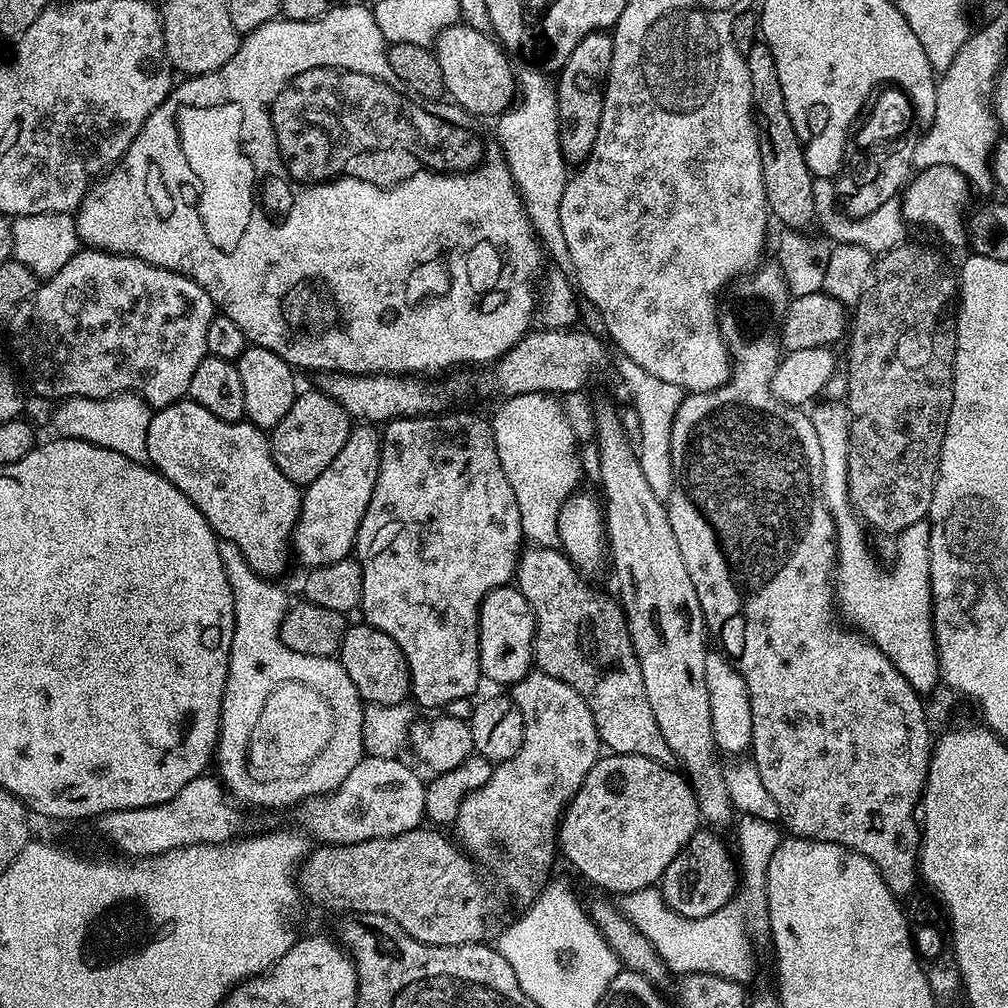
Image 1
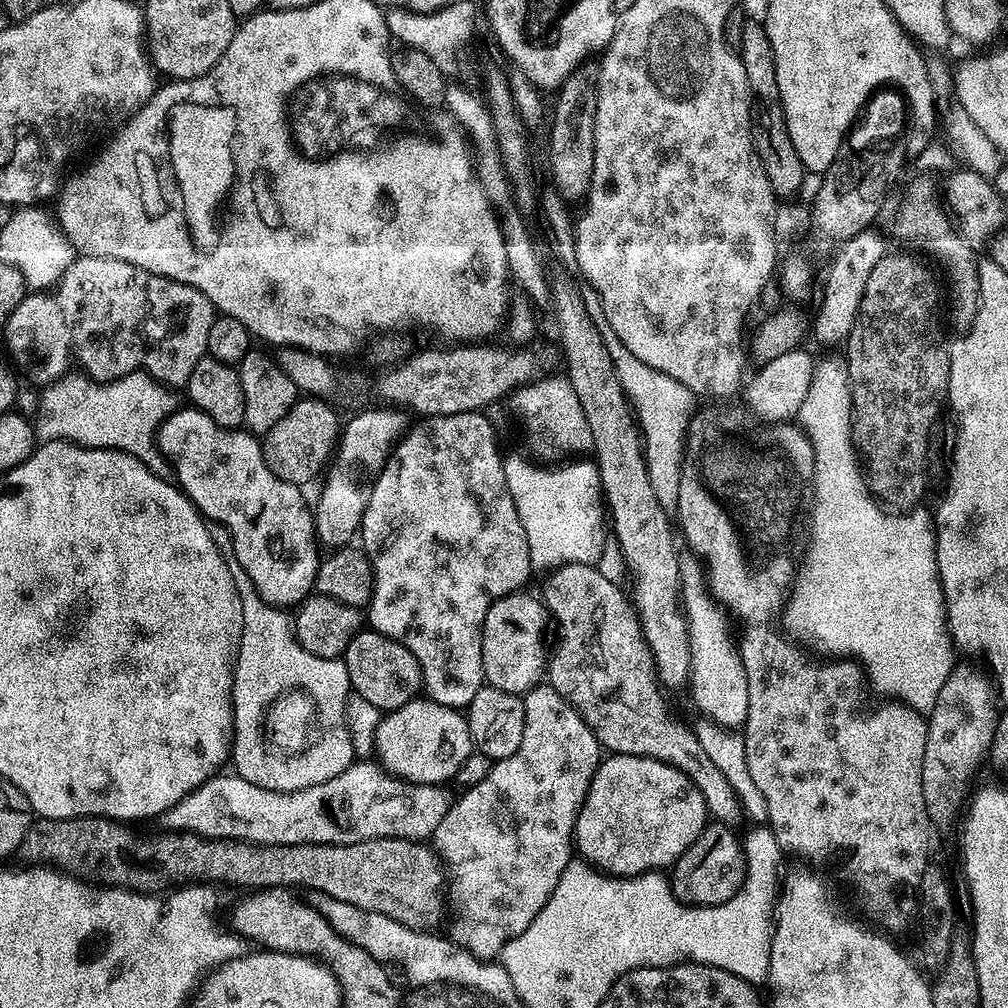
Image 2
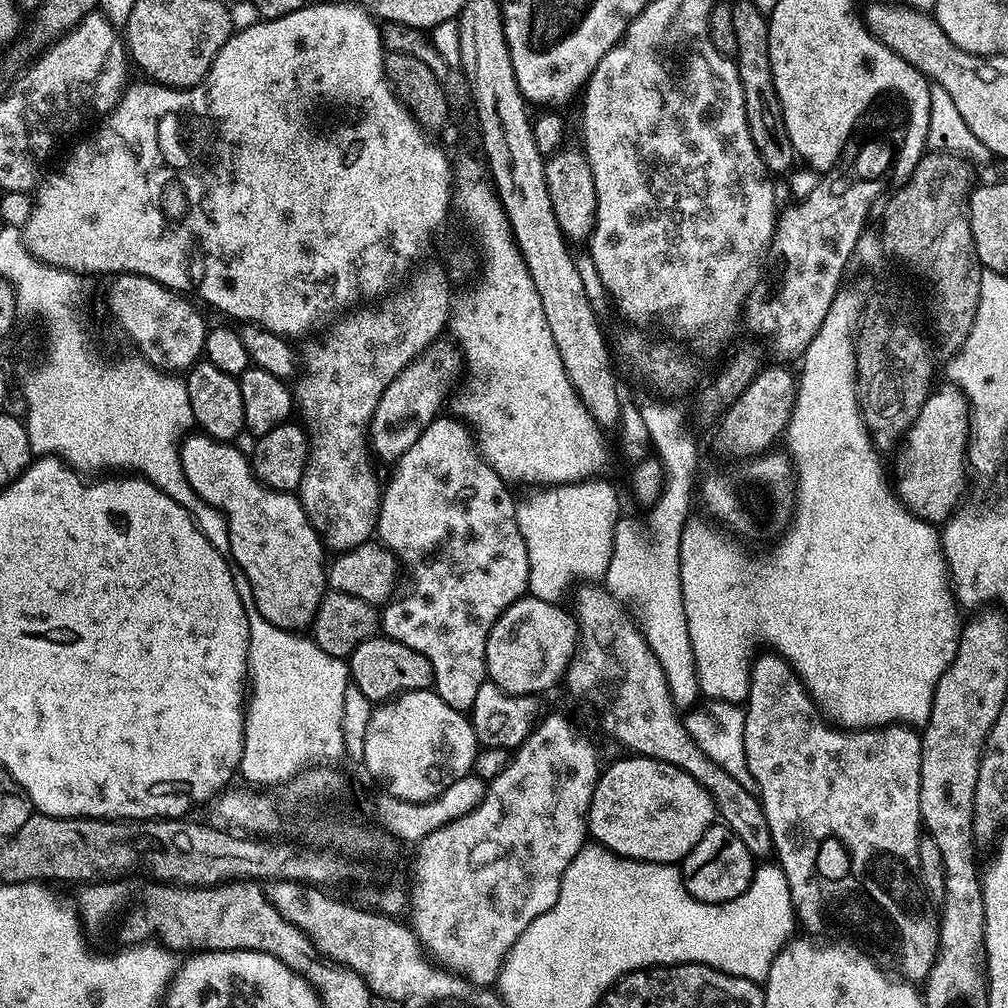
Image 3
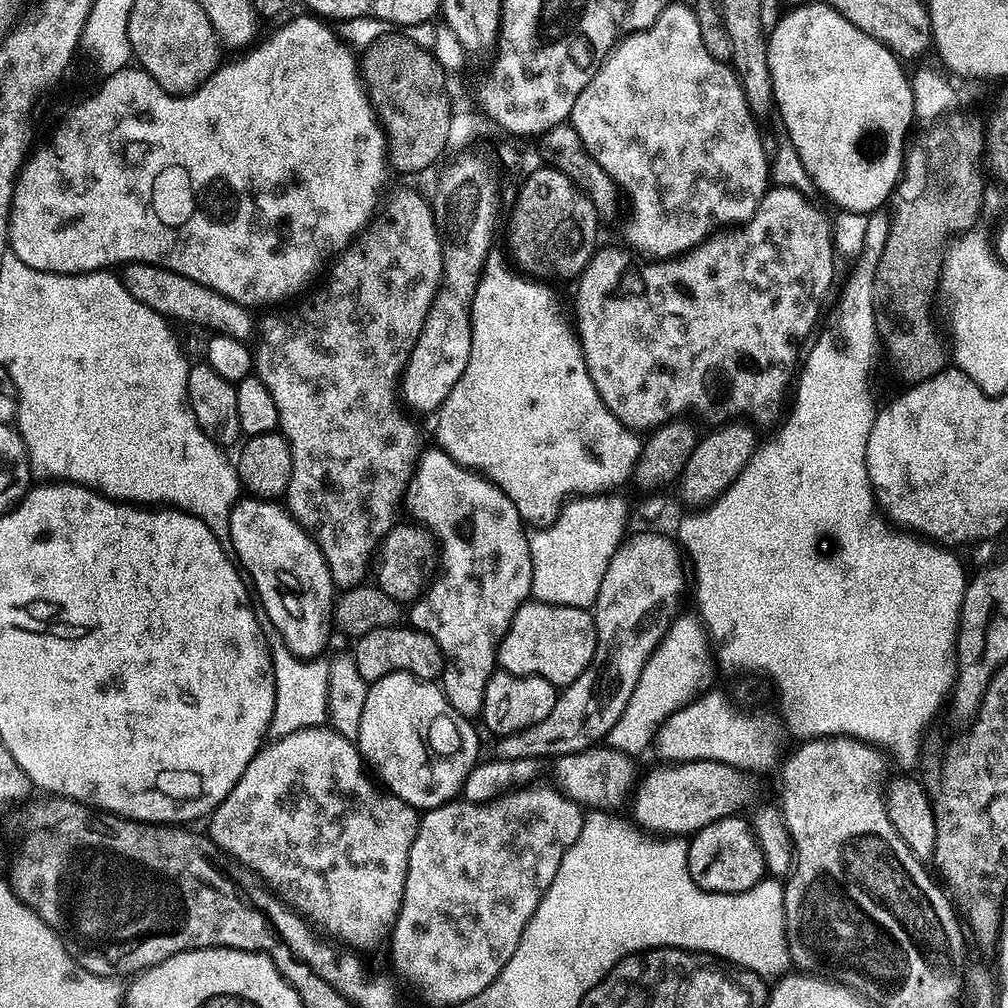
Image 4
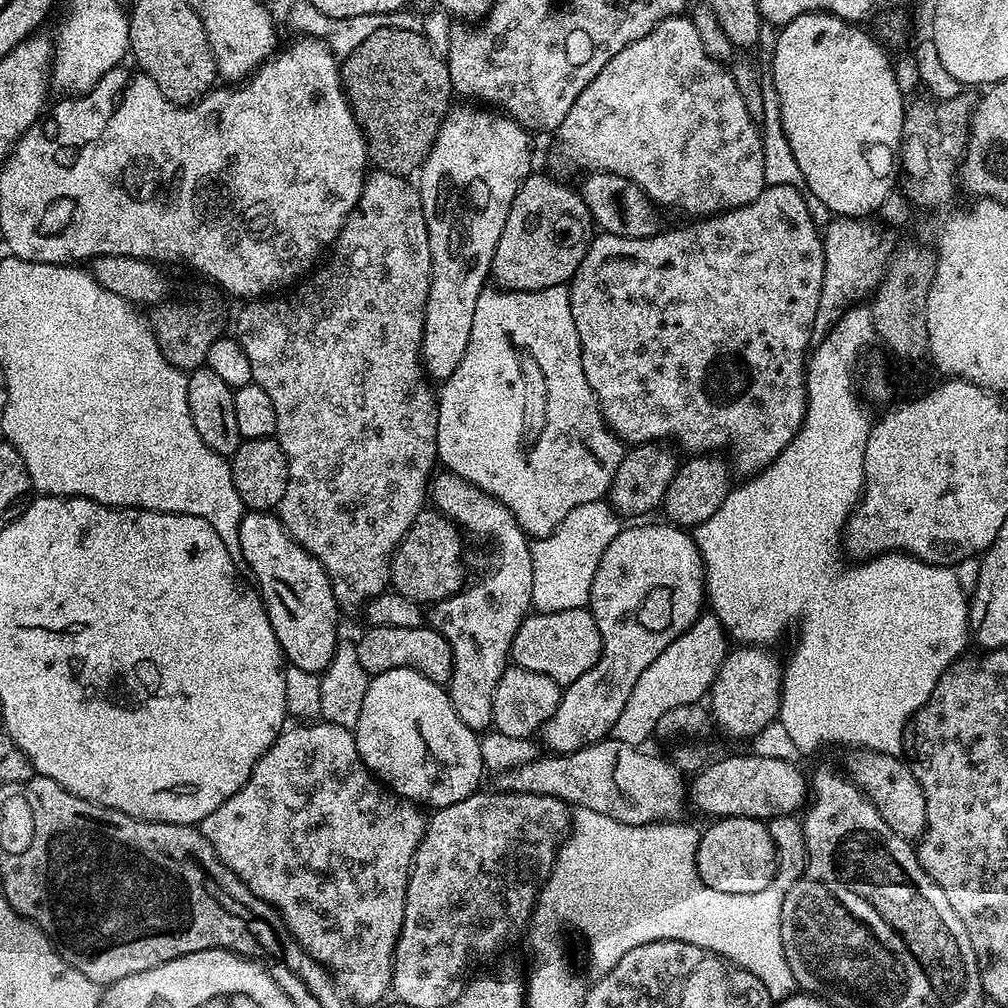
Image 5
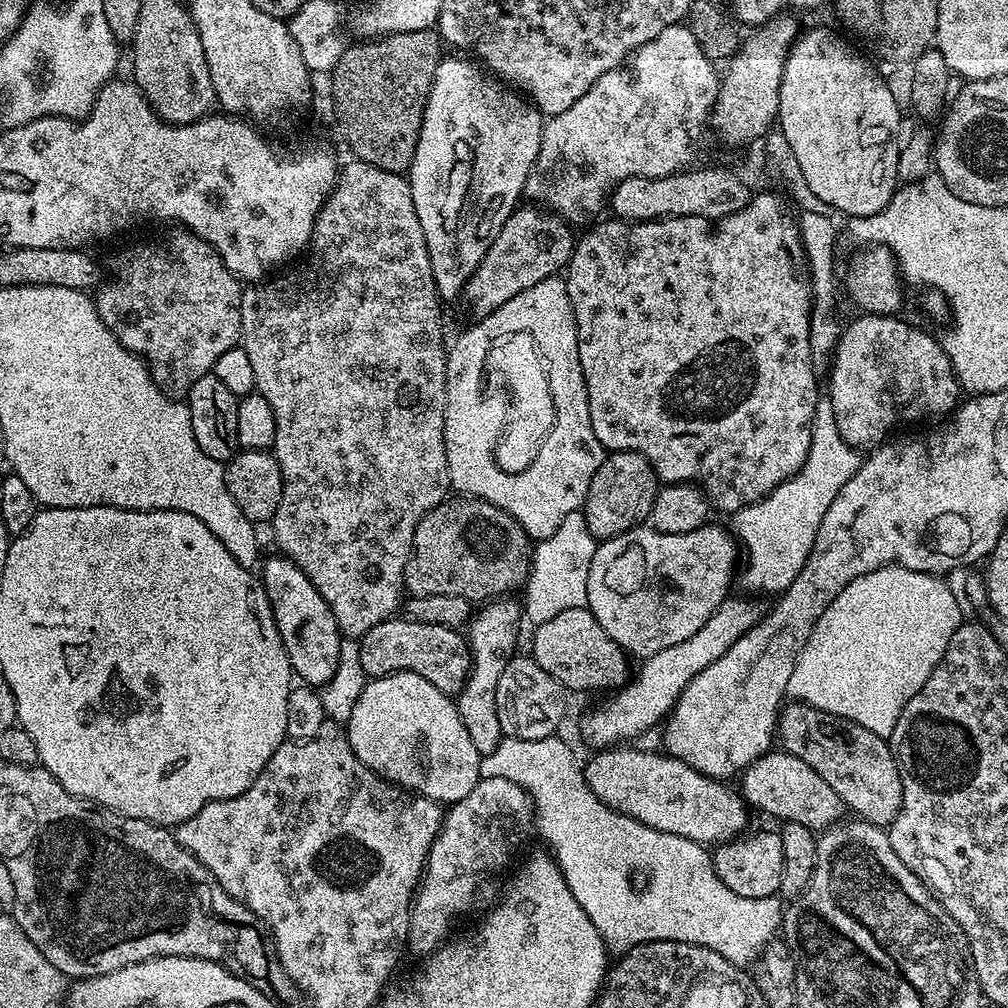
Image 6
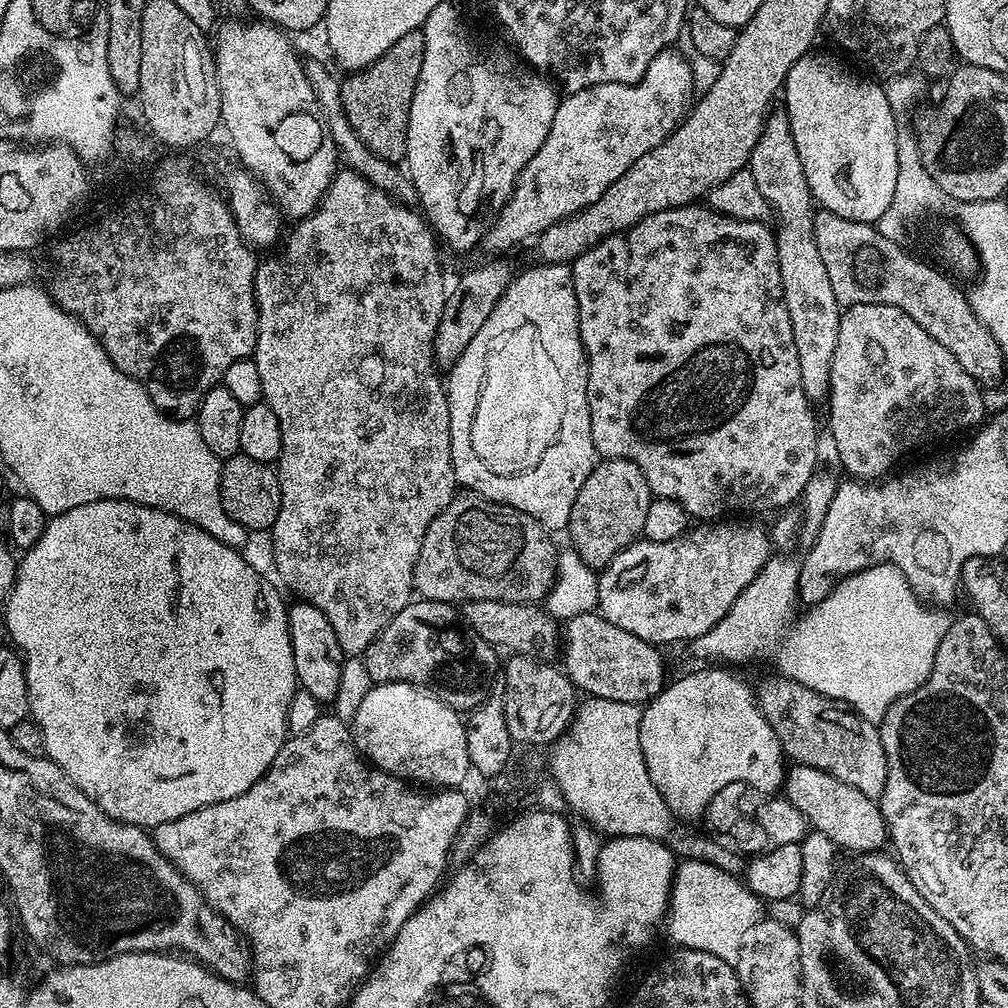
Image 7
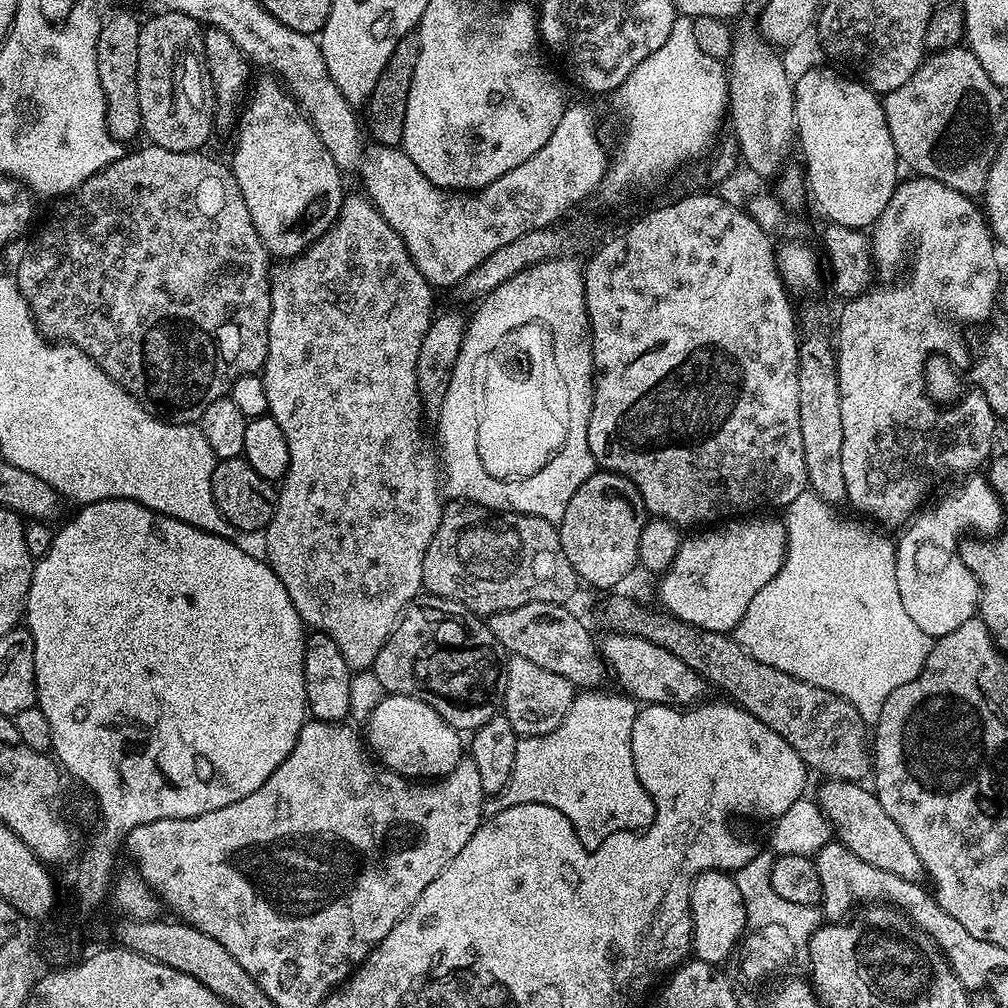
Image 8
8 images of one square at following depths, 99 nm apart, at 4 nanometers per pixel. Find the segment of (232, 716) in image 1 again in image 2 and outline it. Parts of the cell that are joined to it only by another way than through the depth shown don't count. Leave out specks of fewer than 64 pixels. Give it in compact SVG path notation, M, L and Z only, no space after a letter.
M208 524L210 538L214 538L214 546L218 546L218 554L226 562L230 570L230 578L234 578L234 586L242 598L244 625L240 635L240 646L236 649L234 671L232 674L232 747L230 760L235 771L244 768L244 756L248 756L248 748L240 748L240 736L260 736L256 728L260 728L260 712L264 712L264 704L280 692L280 688L288 688L288 684L296 684L296 680L348 680L343 659L327 660L318 658L307 652L296 641L294 620L287 611L277 610L268 604L254 590L254 582L250 582L250 574L242 570L242 562L234 554L232 536L222 524Z

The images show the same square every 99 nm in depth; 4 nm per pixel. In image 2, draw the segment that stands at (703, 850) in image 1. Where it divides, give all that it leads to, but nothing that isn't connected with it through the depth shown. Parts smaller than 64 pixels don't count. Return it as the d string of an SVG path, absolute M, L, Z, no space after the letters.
M709 822L670 869L672 892L683 904L725 904L744 885L744 845L725 824Z

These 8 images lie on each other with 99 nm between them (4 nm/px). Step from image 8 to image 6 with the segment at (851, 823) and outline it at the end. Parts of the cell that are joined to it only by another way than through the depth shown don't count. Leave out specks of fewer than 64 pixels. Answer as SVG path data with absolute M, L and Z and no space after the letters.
M769 750L758 757L749 768L744 769L738 783L738 792L746 805L753 809L756 807L779 822L811 828L816 834L831 828L846 812L838 794L834 794L834 786L830 786L818 770L810 770L802 758L783 750Z

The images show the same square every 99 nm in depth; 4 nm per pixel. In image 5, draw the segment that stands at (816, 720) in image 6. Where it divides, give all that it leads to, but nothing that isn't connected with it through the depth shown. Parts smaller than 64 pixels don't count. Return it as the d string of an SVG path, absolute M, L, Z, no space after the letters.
M867 750L849 752L852 753L848 756L847 775L876 807L878 814L882 814L886 826L890 826L890 830L899 836L919 837L926 824L926 802L911 767L900 756Z

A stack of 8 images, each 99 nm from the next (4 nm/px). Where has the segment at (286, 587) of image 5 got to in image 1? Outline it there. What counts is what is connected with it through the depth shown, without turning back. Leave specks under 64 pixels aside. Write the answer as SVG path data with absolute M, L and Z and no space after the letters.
M185 398L153 411L146 446L151 467L190 498L220 540L232 540L234 546L242 550L248 565L261 576L280 578L276 576L282 575L288 564L292 531L300 517L302 492L290 482L290 478L286 478L286 474L282 474L282 470L278 470L265 429L244 420L226 422L222 418L214 418L210 410L198 406L191 398Z

